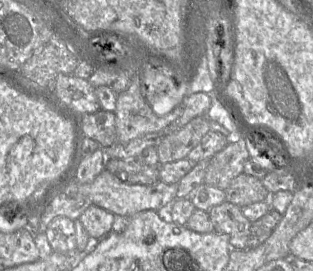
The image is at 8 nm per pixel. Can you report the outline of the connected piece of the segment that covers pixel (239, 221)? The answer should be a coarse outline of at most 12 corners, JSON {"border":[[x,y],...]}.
{"border":[[225,201],[208,211],[231,251],[247,249],[251,222]]}

